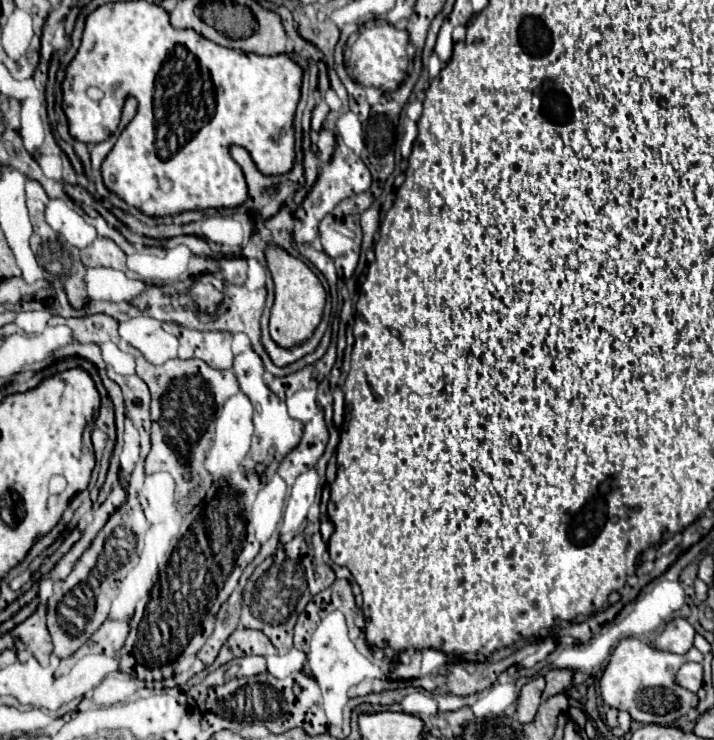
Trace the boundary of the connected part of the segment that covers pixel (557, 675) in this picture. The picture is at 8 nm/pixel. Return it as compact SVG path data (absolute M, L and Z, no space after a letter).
M548 670L544 674L544 680L546 680L546 688L544 688L544 700L554 696L554 694L560 694L560 692L566 692L570 688L570 678L572 678L572 670Z

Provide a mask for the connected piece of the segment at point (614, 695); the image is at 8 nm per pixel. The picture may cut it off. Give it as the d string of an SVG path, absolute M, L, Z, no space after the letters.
M624 638L612 652L610 662L600 676L600 694L608 706L630 712L632 720L640 724L674 724L698 704L694 692L688 692L674 682L674 674L684 662L684 656L654 650L638 638Z

